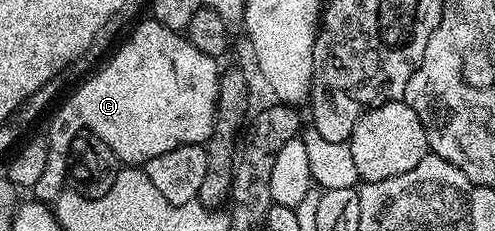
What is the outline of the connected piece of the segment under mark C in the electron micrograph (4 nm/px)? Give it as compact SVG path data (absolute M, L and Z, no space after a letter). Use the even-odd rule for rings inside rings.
M146 18L146 21L144 21L143 24L136 25L134 28L134 33L132 33L131 36L128 37L127 40L124 41L123 44L119 46L118 53L116 53L115 56L112 57L111 60L108 61L107 64L104 65L103 68L100 69L99 72L95 74L95 76L88 77L87 80L84 81L83 84L79 86L78 96L72 97L70 100L70 104L64 105L62 108L62 112L56 113L55 116L51 118L50 129L48 129L47 132L44 133L44 139L46 141L46 145L48 146L48 163L45 164L44 171L42 171L42 173L40 174L40 178L38 179L38 181L36 181L36 186L32 190L33 199L39 202L53 202L58 199L59 192L63 191L63 188L64 188L64 184L62 184L62 178L64 182L64 177L67 175L67 172L68 172L68 153L70 151L70 143L72 142L72 138L80 130L94 132L100 138L104 138L104 142L108 142L108 146L112 146L112 150L115 152L115 154L118 155L119 161L121 161L121 163L126 166L144 166L152 158L156 158L156 154L164 154L168 150L176 150L177 148L179 148L180 146L184 146L185 144L205 145L206 140L210 137L210 135L212 134L212 130L214 129L214 116L218 112L218 78L220 75L220 67L218 68L218 64L219 64L219 61L215 59L215 57L209 56L208 54L204 54L200 50L196 50L196 46L192 46L192 42L186 39L183 33L173 32L172 30L168 30L168 26L160 26L160 22L156 22L152 18Z

